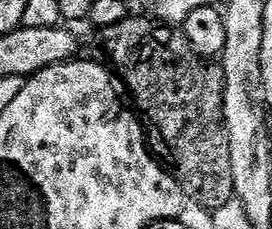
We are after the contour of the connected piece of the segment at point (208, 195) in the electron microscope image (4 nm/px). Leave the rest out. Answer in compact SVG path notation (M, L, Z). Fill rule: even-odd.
M129 18L109 28L99 29L95 33L95 55L103 61L122 88L124 83L148 151L178 182L185 201L209 210L226 206L226 202L234 198L234 178L230 174L230 146L224 133L224 76L221 65L196 55L183 31L165 26L152 18L147 19Z

